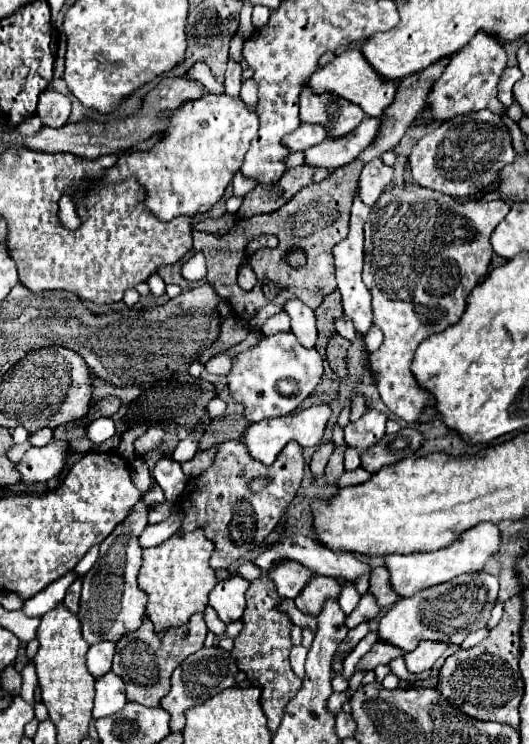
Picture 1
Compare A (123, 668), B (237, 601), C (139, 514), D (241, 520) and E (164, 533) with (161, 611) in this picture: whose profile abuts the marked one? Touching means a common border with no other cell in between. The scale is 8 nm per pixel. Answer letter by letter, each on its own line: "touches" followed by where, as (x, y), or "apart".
A: touches (171, 628)
B: touches (209, 593)
C: touches (138, 585)
D: touches (207, 539)
E: touches (160, 543)

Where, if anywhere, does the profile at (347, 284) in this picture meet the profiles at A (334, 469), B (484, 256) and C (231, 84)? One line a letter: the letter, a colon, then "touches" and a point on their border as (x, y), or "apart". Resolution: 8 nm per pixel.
A: apart
B: touches (362, 267)
C: apart

